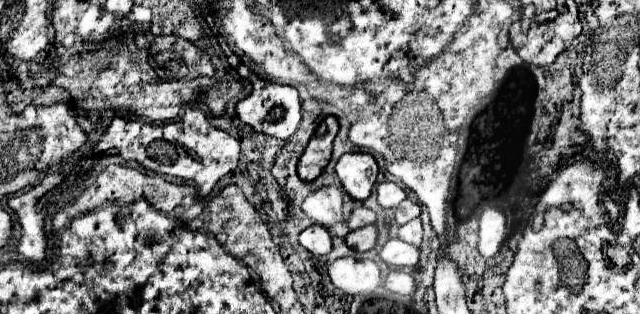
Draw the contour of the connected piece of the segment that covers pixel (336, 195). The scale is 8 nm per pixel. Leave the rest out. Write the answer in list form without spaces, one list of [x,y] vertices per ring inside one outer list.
[[[329,185],[329,187],[321,187],[321,189],[317,189],[315,193],[309,195],[303,201],[303,211],[315,223],[327,227],[333,235],[345,237],[349,233],[349,229],[345,229],[341,205],[343,205],[341,191],[333,185]]]

